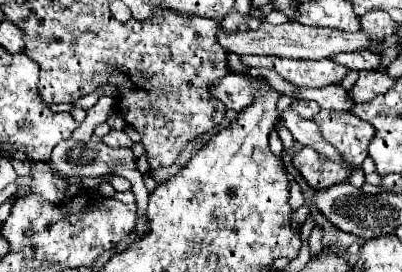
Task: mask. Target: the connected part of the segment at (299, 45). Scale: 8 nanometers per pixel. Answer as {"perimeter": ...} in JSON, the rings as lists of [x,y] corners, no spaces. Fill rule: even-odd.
{"perimeter":[[[263,23],[261,29],[257,31],[245,31],[245,33],[225,33],[219,29],[219,43],[223,49],[237,53],[237,55],[277,55],[277,57],[289,57],[289,59],[325,59],[333,57],[339,53],[349,53],[349,51],[363,51],[369,47],[379,47],[383,41],[373,41],[369,35],[363,31],[357,33],[347,33],[347,31],[337,31],[329,27],[309,27],[303,23],[283,23],[283,25],[269,25]]]}

